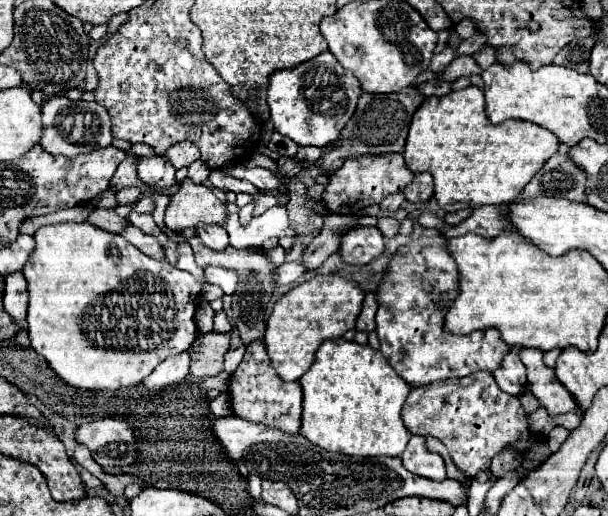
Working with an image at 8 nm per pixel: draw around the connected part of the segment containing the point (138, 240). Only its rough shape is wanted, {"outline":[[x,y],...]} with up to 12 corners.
{"outline":[[133,225],[121,233],[145,255],[165,261],[163,245]]}

